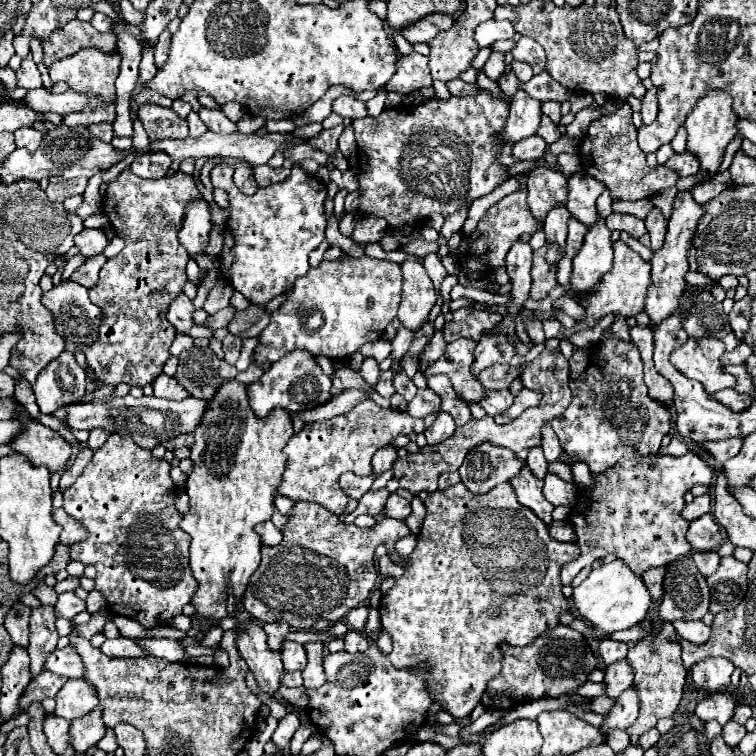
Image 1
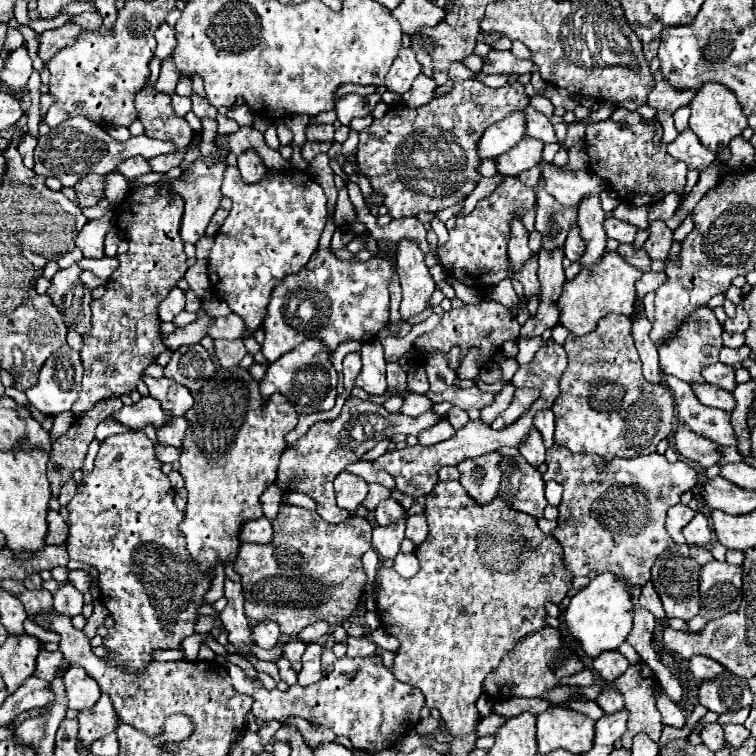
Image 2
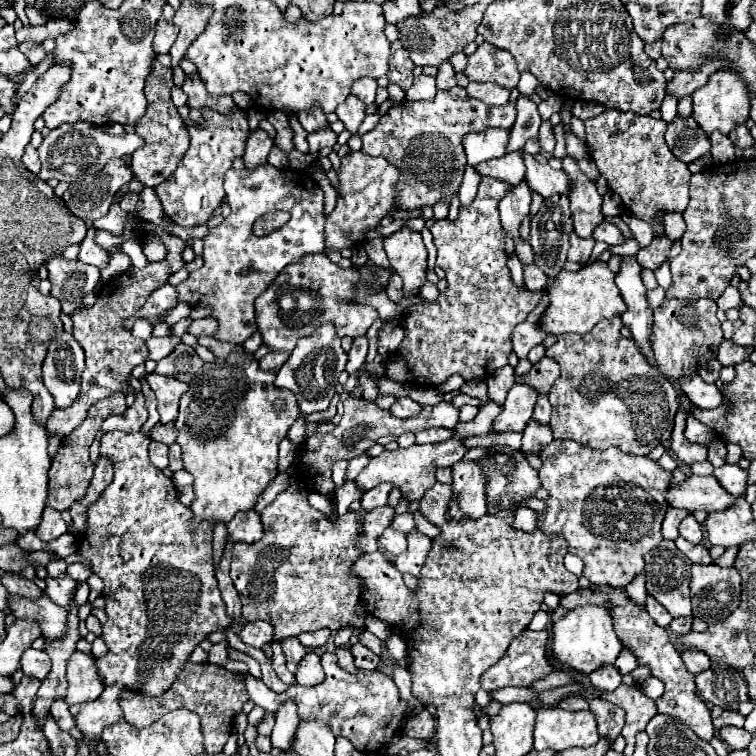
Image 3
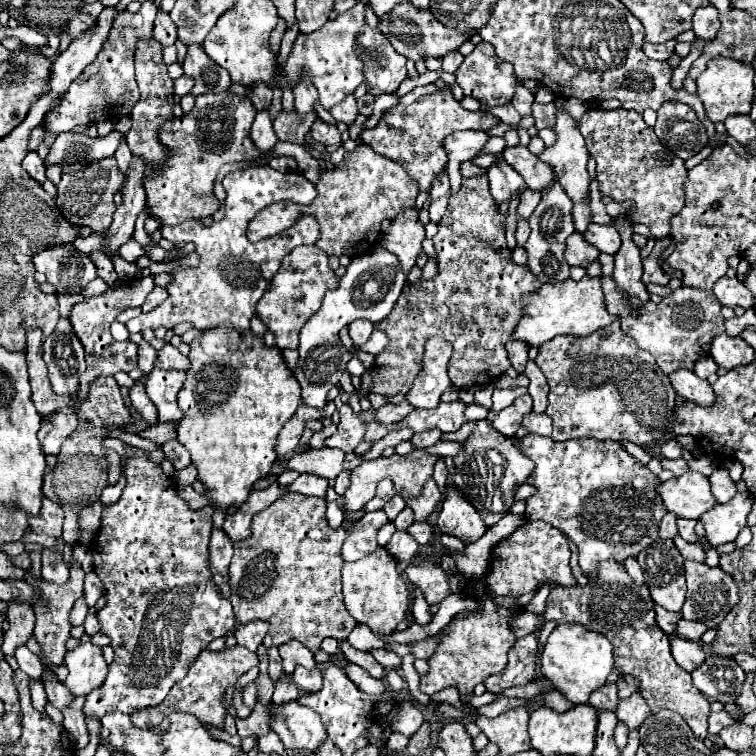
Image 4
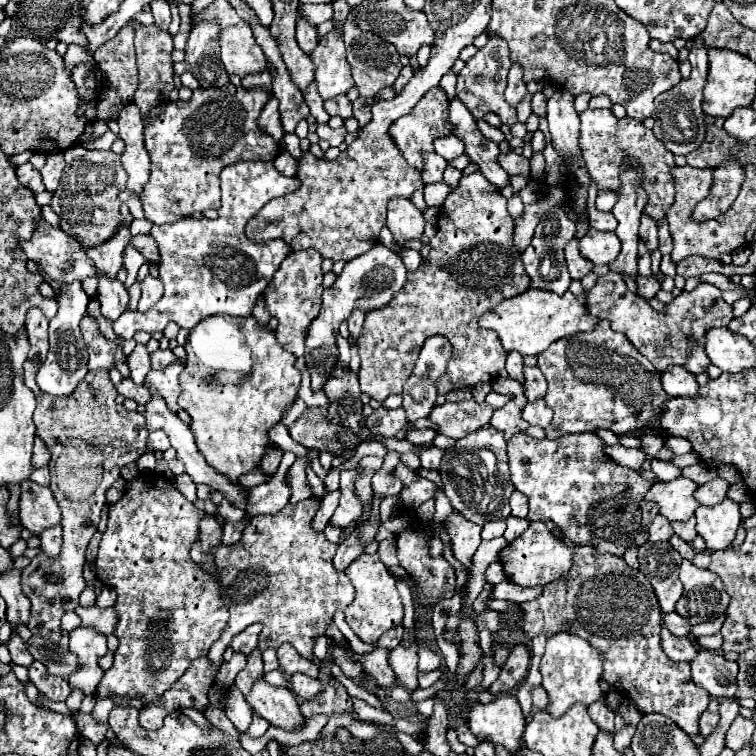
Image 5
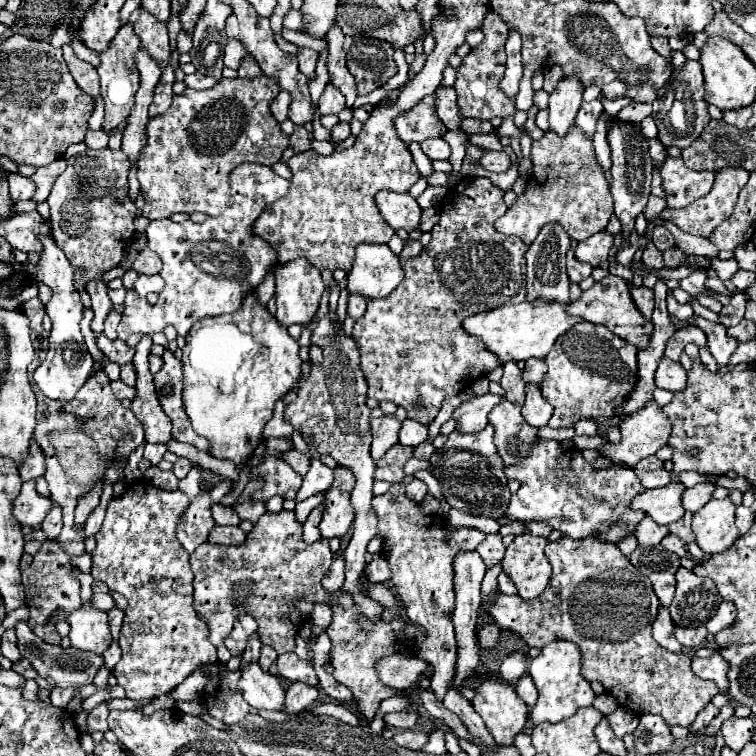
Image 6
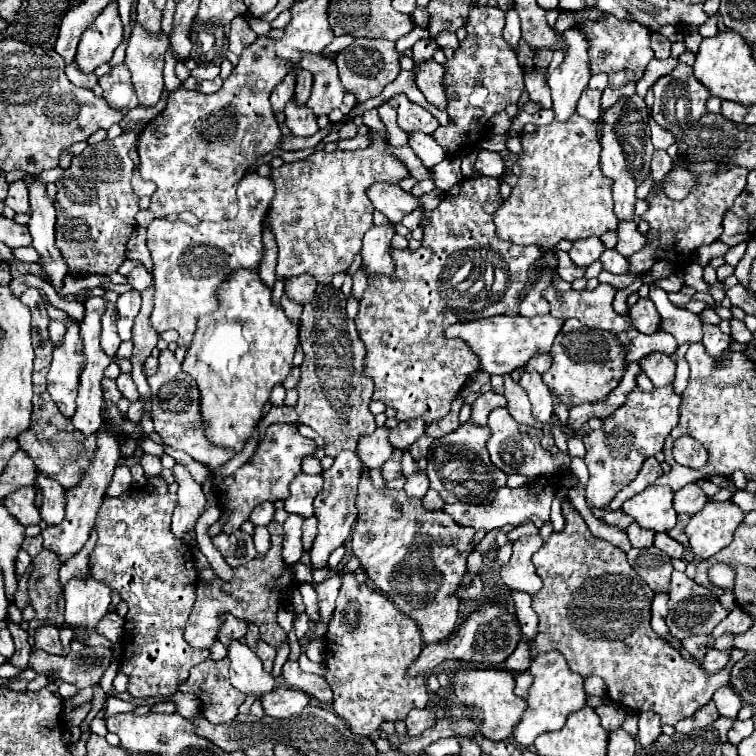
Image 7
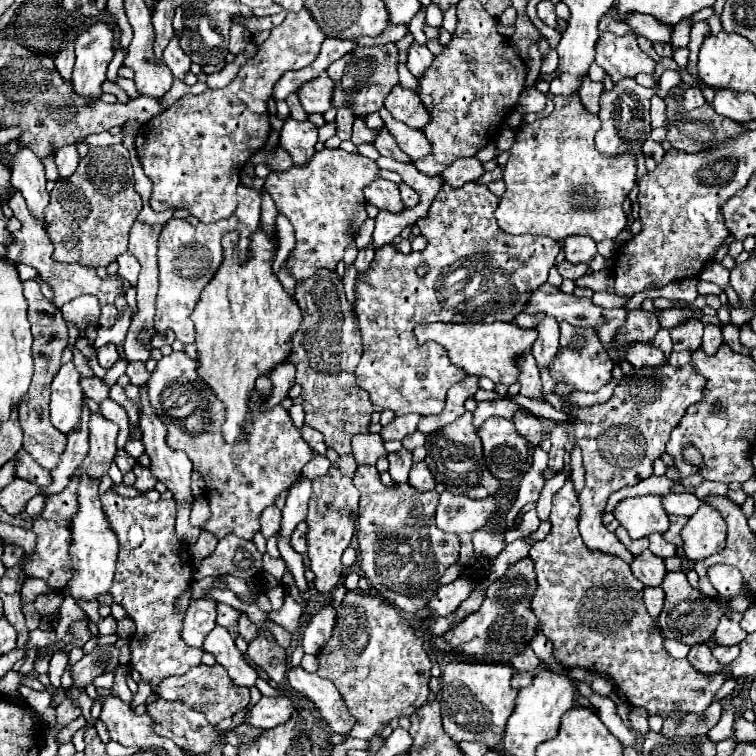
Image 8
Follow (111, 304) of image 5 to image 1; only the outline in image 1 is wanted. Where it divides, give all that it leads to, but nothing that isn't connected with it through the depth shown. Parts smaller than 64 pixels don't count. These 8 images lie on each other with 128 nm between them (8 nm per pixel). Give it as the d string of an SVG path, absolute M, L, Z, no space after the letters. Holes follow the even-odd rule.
M84 228L80 234L74 236L76 240L76 246L80 248L80 254L90 258L90 256L96 256L96 254L102 254L104 248L108 246L108 238L104 234L104 230L88 230Z

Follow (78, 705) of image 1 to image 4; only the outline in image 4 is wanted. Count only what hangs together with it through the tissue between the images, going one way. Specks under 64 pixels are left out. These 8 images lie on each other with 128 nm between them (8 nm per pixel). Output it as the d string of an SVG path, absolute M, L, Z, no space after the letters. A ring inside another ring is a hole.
M87 634L80 638L80 644L74 650L66 652L64 660L70 670L64 684L74 696L90 694L104 682L108 674L108 664L102 656L102 648L94 646Z

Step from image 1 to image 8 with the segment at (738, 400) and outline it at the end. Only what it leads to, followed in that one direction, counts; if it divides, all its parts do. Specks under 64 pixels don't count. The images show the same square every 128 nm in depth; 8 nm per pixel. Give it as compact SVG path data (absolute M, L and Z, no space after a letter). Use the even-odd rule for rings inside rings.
M650 342L648 344L634 344L632 348L626 350L626 362L630 362L634 368L656 366L656 364L664 362L664 352Z

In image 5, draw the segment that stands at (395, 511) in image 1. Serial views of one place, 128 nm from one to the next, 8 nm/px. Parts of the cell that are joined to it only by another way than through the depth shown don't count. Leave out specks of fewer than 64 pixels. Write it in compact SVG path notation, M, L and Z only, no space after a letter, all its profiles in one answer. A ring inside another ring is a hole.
M376 496L372 504L372 516L370 517L370 522L364 524L364 528L360 528L358 532L352 532L340 546L338 546L338 552L332 560L334 568L338 572L346 570L350 566L352 560L356 560L356 556L360 556L364 552L364 548L374 540L376 532L378 532L378 526L381 522L379 520L379 506L382 498Z

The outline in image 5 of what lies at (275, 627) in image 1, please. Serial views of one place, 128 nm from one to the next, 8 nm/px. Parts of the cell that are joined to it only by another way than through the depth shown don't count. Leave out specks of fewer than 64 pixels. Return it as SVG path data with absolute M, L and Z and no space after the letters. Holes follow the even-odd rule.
M250 624L248 628L244 628L240 634L236 634L230 642L232 650L234 652L242 652L242 654L248 654L252 652L252 648L258 646L258 634L260 634L262 626L260 624Z

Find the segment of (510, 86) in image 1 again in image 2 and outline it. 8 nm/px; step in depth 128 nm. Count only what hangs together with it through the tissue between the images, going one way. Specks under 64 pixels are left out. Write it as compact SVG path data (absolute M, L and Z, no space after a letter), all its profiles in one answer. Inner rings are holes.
M478 73L476 75L476 79L486 86L492 88L498 88L505 86L507 84L509 76L505 74L493 74L493 75L486 75L484 73Z

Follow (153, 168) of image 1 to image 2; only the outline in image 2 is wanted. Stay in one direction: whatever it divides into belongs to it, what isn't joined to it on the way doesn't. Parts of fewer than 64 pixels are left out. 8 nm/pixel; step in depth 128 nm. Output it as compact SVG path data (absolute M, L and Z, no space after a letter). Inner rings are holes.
M134 156L134 158L124 160L114 172L122 174L124 178L130 180L130 178L134 178L134 176L142 176L142 174L148 174L148 172L152 172L152 170L150 170L148 162L146 162L142 156Z

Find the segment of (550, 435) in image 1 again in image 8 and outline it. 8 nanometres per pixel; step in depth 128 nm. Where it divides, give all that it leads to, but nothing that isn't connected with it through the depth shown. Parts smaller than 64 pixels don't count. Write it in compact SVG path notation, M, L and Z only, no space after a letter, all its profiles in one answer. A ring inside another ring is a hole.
M546 316L544 320L540 320L538 324L538 338L536 344L532 346L532 354L538 362L538 366L548 366L552 362L552 356L556 356L558 352L558 338L560 338L560 326L554 318Z

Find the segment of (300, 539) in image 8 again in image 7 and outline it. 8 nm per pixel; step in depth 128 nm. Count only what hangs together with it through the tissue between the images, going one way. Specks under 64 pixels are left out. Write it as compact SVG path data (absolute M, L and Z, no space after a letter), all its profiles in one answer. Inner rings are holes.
M312 516L312 518L304 520L304 524L302 524L302 546L304 546L304 550L310 550L314 538L316 538L316 518Z

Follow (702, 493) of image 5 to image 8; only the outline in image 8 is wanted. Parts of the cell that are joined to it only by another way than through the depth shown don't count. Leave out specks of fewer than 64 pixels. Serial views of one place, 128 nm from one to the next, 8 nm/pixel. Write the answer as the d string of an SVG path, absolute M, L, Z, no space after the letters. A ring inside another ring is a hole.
M666 494L662 498L662 506L666 510L666 514L676 514L676 516L692 516L698 506L702 504L702 500L698 500L694 494Z

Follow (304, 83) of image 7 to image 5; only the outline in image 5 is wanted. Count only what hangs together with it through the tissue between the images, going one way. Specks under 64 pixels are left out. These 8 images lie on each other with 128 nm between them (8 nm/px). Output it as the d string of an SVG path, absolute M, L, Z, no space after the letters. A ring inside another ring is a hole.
M300 20L298 28L296 28L296 42L298 42L300 50L310 56L310 52L318 44L318 40L316 40L316 26L310 26L306 20Z

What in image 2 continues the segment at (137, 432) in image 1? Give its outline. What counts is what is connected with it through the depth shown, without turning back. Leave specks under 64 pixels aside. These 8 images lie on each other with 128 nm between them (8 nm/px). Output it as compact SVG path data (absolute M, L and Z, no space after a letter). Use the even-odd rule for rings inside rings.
M150 396L142 398L134 406L124 406L114 416L116 416L116 420L120 420L122 424L126 424L134 430L138 430L138 426L144 426L144 424L154 424L156 428L160 428L162 424L166 424L170 420L170 416L164 416L164 410L160 408L160 404Z

